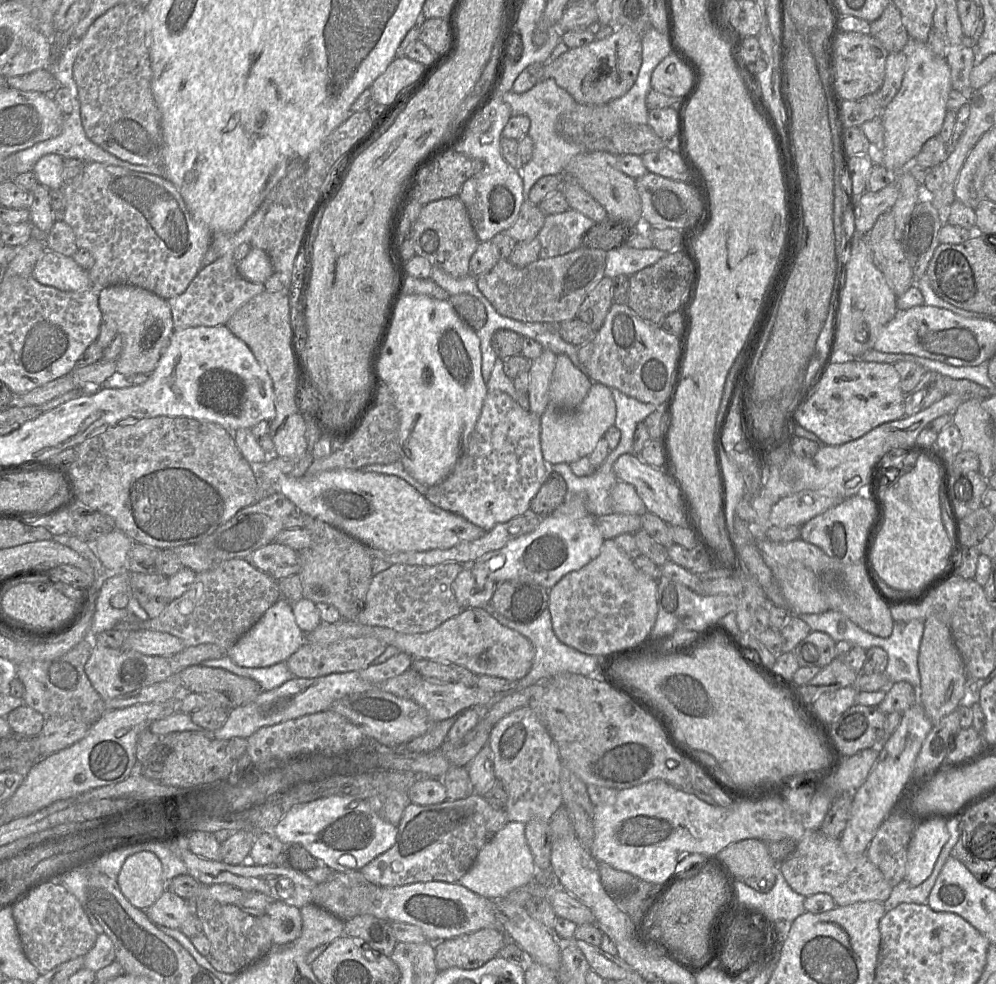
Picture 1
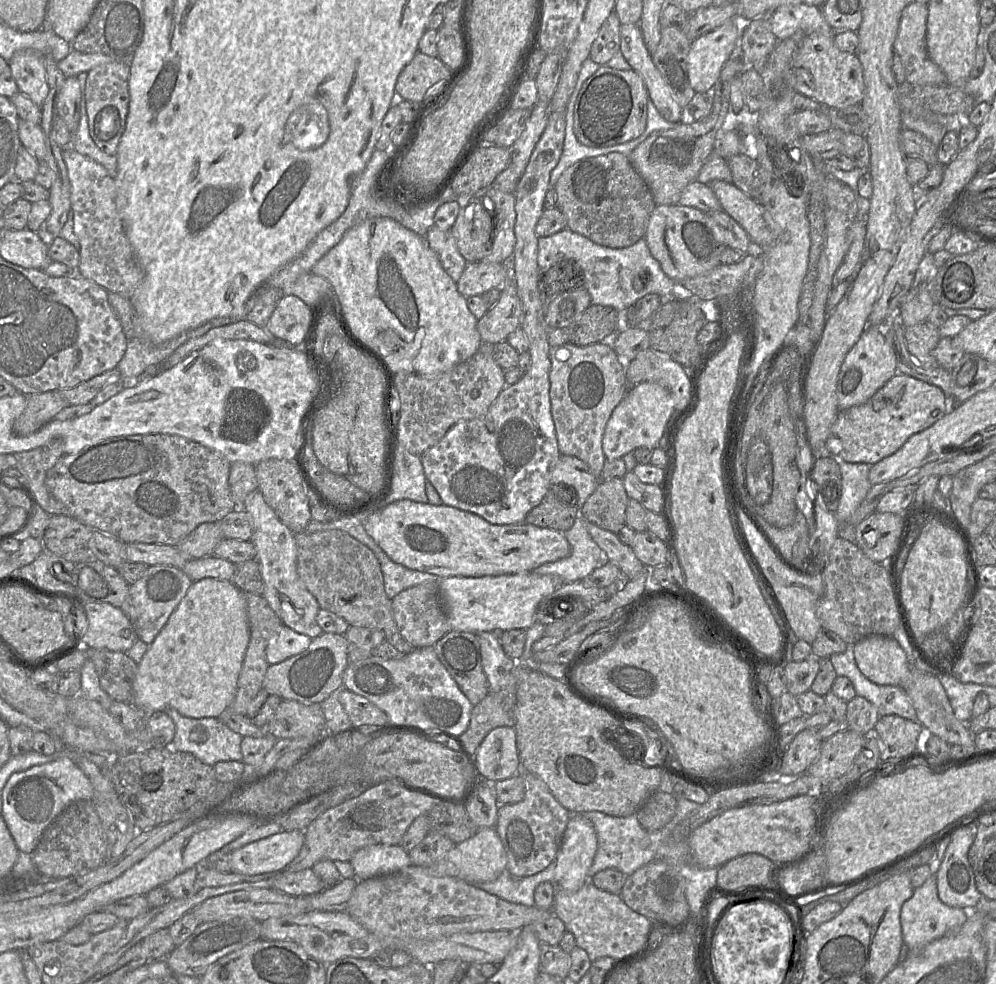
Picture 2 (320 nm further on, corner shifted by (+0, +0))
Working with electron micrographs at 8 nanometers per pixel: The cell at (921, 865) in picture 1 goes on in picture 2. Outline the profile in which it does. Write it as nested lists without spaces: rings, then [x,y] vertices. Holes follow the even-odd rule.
[[[932,874],[901,908],[903,941],[907,950],[919,948],[960,928],[967,920],[967,911],[944,904],[938,896],[936,875]]]

